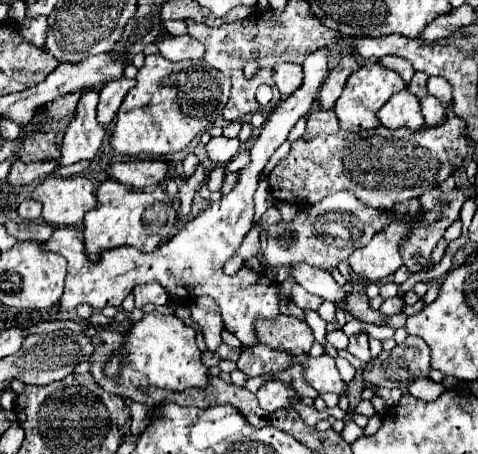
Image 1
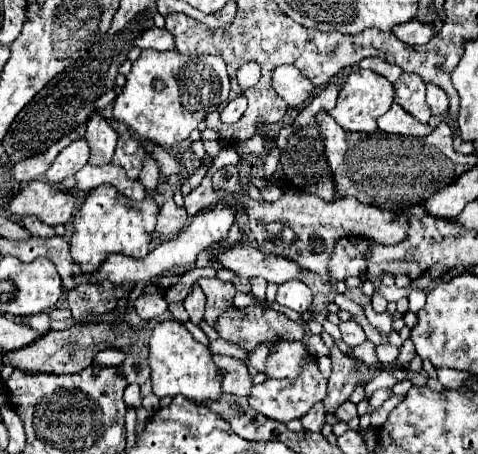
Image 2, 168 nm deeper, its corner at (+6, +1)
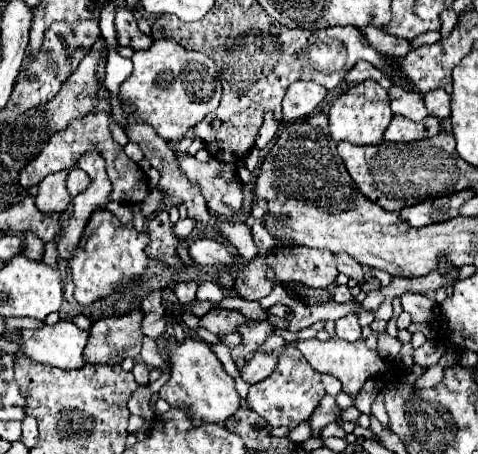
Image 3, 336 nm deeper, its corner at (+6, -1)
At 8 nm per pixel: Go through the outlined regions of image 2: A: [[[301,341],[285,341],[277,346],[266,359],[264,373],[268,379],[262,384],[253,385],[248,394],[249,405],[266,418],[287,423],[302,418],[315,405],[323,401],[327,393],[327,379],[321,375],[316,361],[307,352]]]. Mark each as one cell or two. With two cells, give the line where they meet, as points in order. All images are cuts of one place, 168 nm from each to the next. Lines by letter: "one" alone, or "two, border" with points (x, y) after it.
A: two, border (310, 357), (301, 366), (301, 372), (297, 377), (269, 378)

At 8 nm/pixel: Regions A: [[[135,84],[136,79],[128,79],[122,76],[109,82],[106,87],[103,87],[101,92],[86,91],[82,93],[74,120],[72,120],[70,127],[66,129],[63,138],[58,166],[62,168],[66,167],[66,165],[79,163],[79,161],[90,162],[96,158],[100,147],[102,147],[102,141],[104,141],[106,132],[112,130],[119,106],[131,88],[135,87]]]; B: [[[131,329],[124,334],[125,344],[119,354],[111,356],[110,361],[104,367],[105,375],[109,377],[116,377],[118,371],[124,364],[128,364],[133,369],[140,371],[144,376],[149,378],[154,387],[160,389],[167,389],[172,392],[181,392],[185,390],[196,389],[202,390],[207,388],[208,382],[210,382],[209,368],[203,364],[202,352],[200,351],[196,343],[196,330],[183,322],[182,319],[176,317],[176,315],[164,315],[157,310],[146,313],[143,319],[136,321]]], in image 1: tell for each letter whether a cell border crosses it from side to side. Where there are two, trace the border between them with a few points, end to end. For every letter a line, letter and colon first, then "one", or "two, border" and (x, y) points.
A: two, border (100, 92), (96, 105), (96, 120), (106, 131)
B: one

